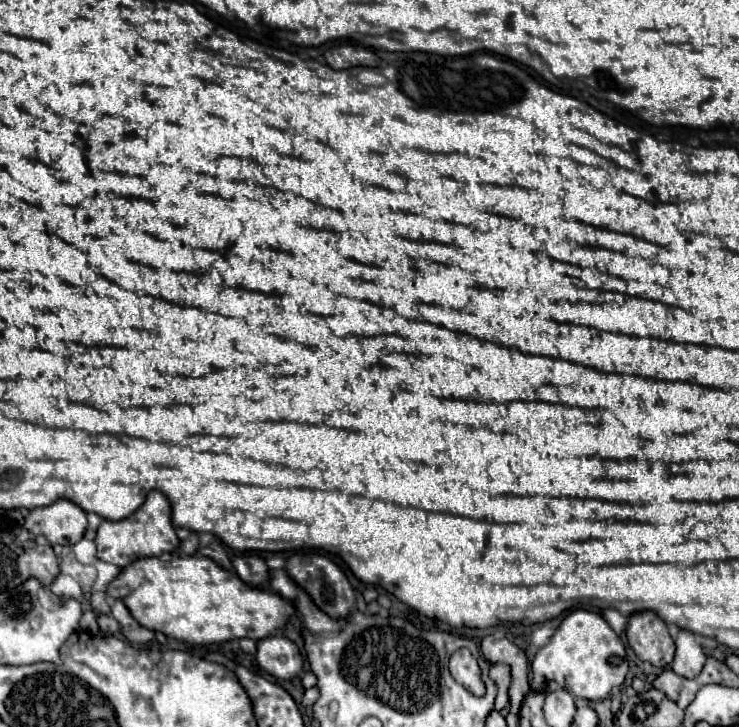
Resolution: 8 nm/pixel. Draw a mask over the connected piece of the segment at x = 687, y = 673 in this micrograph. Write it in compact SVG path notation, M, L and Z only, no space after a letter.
M680 630L672 670L684 678L696 678L702 672L704 662L706 654L702 652L702 646L696 642L694 634L688 630Z

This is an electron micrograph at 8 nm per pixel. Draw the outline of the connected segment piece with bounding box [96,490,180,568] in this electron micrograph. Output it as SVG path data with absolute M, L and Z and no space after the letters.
M152 490L146 496L146 502L128 518L118 520L118 522L102 520L102 524L96 532L96 548L98 548L96 556L100 560L110 562L120 568L128 566L132 560L136 560L140 556L162 556L166 552L174 552L178 546L180 546L180 540L178 540L174 526L172 526L170 502L158 490Z

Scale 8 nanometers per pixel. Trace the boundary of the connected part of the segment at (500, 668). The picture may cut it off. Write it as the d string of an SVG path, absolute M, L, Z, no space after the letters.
M492 664L490 678L494 678L494 682L498 686L498 700L506 700L508 698L508 688L510 688L510 682L512 682L510 666L508 664Z

